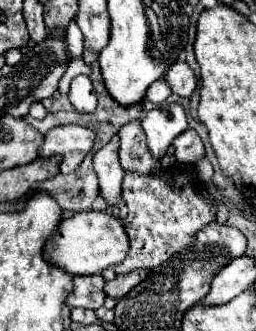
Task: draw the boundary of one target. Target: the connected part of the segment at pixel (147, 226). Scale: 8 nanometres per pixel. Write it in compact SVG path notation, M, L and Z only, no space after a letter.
M179 165L169 167L167 175L163 177L135 175L127 171L123 179L123 199L129 207L123 223L129 235L131 251L123 263L113 267L117 275L125 275L129 271L145 267L155 269L163 265L173 255L187 249L197 237L197 231L215 219L215 211L211 209L211 205L195 193L195 179L183 175L179 171Z

